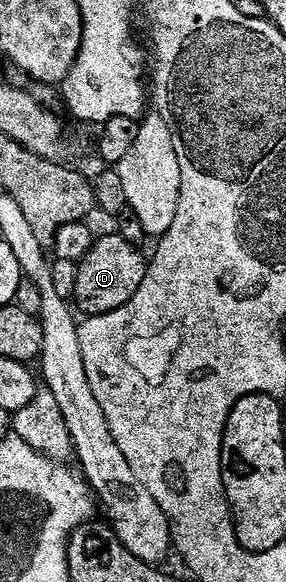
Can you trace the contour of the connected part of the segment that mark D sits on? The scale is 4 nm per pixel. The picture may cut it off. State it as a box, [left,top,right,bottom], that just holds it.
[73,234,148,316]

